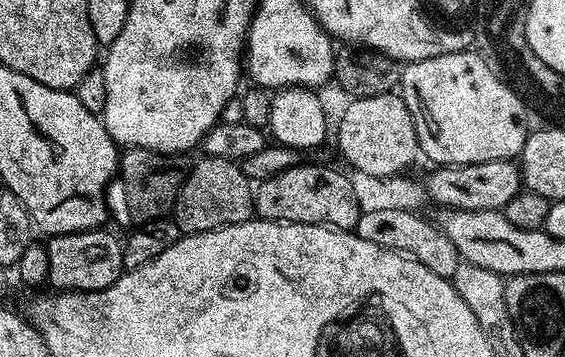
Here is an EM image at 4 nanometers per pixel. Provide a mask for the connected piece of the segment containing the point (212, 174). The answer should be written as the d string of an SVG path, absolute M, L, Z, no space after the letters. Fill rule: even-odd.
M206 156L200 157L200 162L197 161L192 165L191 171L187 173L187 179L185 184L181 184L181 192L177 196L175 201L175 209L173 211L173 219L176 225L179 226L183 234L196 234L197 232L209 232L210 230L216 230L222 226L232 226L233 224L241 224L242 222L252 221L255 214L255 191L253 189L252 179L247 177L245 171L243 171L242 165L238 161L229 158L208 158Z

